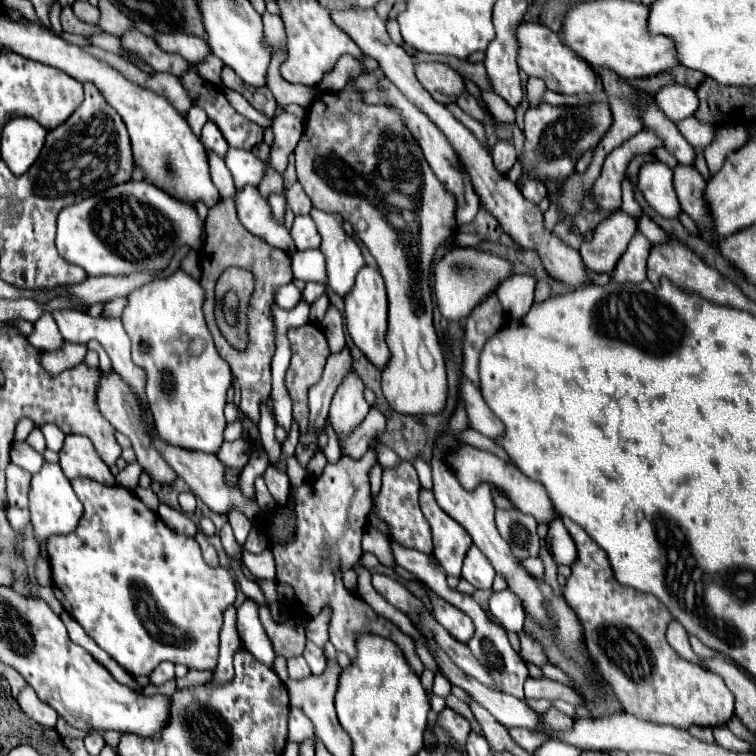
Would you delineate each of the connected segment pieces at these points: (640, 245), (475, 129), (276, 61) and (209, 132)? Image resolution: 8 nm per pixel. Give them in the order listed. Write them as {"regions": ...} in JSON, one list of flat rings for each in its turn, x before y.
{"regions":[[[636,232,628,244,628,250,618,260,612,280,618,282,642,282,646,280,646,258,650,254,650,242,644,234]],[[455,102,445,105,445,107,454,115,456,119,462,122,464,126,466,126,466,128,474,134,483,146,487,147,485,128,481,122,478,122,469,115,465,115,465,112,463,112]],[[276,54,270,60,268,66,268,80,266,86,272,90,272,94,276,96,276,102,282,104,300,104,300,106,308,106,314,98,314,88,312,86,304,86,304,84,292,84,286,82,280,74,280,64,286,60,286,54]],[[206,122,204,128,202,128,202,136,200,136,202,144,206,146,206,150,218,154,220,158,226,158,226,152,228,152,228,144,220,132,220,128,214,124,214,122]]]}

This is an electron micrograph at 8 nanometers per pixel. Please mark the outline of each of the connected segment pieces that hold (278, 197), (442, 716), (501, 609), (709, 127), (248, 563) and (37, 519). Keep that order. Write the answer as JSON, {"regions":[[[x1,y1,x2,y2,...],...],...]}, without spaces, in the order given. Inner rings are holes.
{"regions":[[[274,194,274,196,270,196,268,204,270,204,270,208,272,208,274,218,276,218,278,222,284,222,284,216,286,216,286,198,284,198,284,194]],[[446,706,442,712,438,713,436,724,444,732,448,732,448,736,454,744,466,746,466,740,468,740,468,734,470,734,472,728,470,728,470,722,462,714,458,714,456,710]],[[504,588,500,592,492,592,490,612,498,618,498,622,506,630,510,630,510,632,520,632,522,630,524,606,522,606,522,600,510,588]],[[690,116,682,122,676,124,678,130,682,132,682,136,696,148,696,150,704,150,716,136,716,126,710,122,698,122,696,116]],[[242,548,242,562,254,576,274,578,274,558,272,558,270,550,264,550,260,554,252,554,246,548]],[[44,462,40,472,32,476,30,484,30,516,32,516,32,528,38,538,38,542,46,542,52,534,68,534,78,526,78,520,82,516,82,502,76,498,70,480,64,476,60,464]]]}

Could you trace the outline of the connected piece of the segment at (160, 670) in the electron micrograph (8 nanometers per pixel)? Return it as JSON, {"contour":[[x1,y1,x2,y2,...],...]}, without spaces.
{"contour":[[162,662,160,666,156,666,152,672,150,672,150,682,154,684,154,686,160,686,160,684,164,684,164,682,168,682,168,680,174,680,174,664,172,662]]}

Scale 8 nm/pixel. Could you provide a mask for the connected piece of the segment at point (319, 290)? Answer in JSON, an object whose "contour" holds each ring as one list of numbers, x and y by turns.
{"contour":[[308,282,306,288,304,288,304,292,302,292,302,300,306,300,308,304,312,304,312,302,318,300,324,292,326,292,324,284,320,284,320,282]]}

